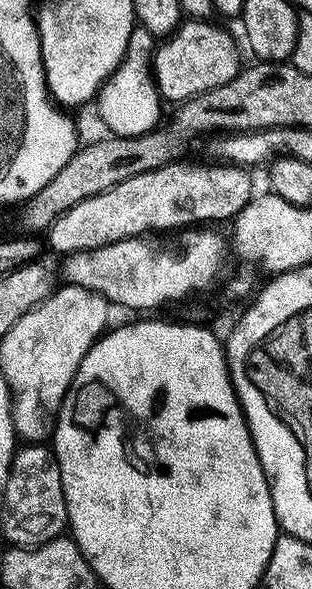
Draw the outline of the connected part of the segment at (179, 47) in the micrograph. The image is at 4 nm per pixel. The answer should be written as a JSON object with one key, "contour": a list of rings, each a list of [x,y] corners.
{"contour":[[[192,20],[181,23],[180,27],[163,41],[164,44],[154,52],[154,75],[156,86],[160,89],[160,95],[165,101],[176,100],[183,102],[191,100],[193,96],[201,96],[204,92],[218,90],[218,86],[226,86],[234,82],[234,78],[240,75],[240,52],[236,49],[236,40],[224,28],[216,24],[203,24],[200,20]]]}

